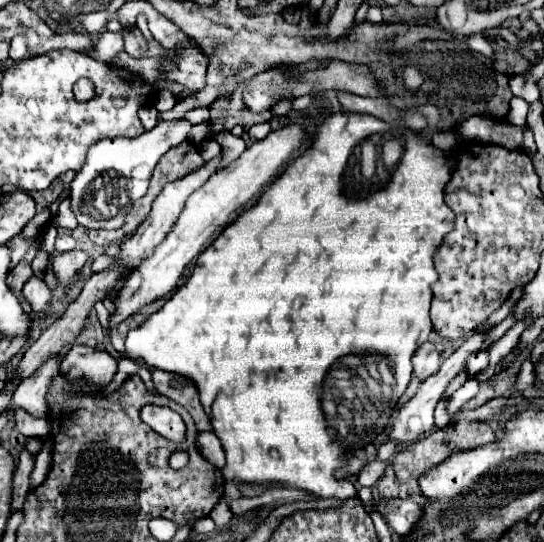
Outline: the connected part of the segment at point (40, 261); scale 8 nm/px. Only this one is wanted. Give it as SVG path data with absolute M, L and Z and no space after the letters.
M39 250L39 254L33 260L33 272L37 278L45 278L47 274L47 262L49 262L49 254L45 250Z

